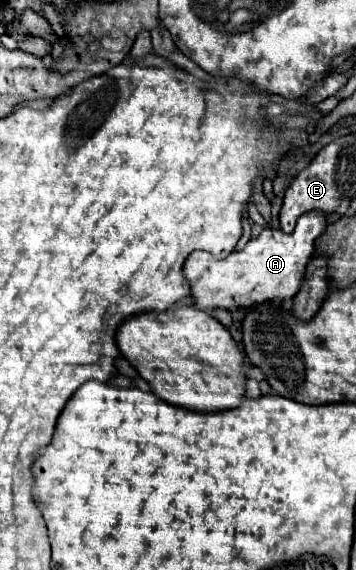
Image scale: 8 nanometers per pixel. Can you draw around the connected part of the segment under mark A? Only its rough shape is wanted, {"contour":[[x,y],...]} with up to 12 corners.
{"contour":[[304,213],[214,259],[194,251],[182,273],[194,305],[214,309],[298,293],[326,215]]}

